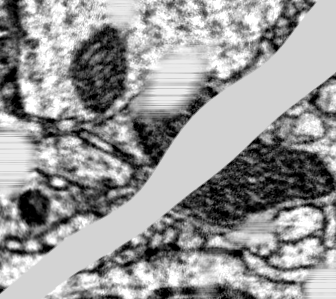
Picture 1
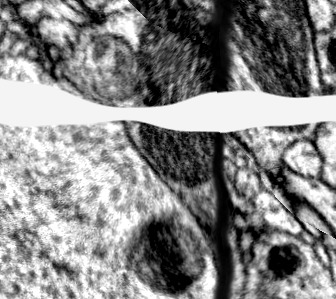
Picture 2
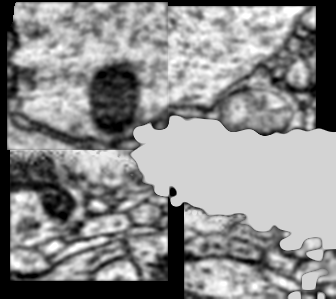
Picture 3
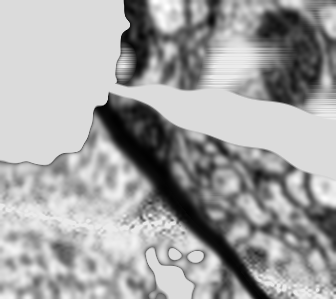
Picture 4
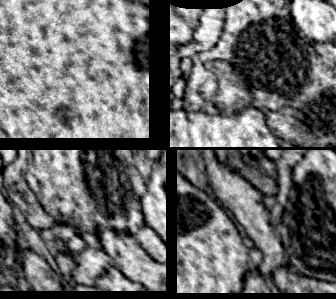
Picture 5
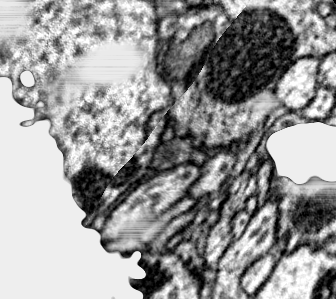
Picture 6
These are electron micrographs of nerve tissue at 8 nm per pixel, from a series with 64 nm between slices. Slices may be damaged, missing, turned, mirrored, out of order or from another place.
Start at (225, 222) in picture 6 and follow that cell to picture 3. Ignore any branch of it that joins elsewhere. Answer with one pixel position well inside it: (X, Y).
(112, 223)

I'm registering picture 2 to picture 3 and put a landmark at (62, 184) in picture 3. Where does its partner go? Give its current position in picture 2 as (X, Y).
(262, 277)

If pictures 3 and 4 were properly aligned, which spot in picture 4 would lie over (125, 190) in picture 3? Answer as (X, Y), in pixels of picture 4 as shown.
(208, 207)

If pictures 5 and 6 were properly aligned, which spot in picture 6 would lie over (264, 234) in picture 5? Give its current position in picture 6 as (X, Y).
(109, 237)

